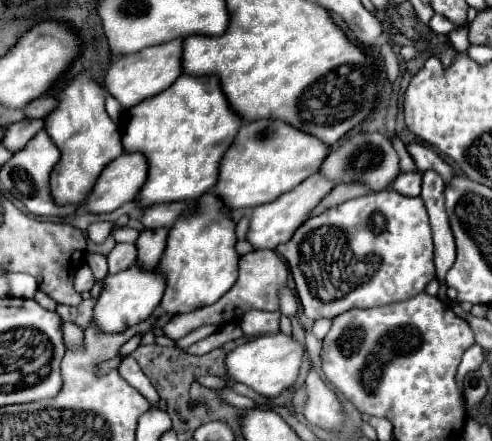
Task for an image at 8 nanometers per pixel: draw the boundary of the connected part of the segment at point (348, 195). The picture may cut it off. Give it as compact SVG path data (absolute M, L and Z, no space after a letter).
M335 186L335 188L315 206L315 210L311 210L311 216L321 214L323 210L327 210L327 208L331 208L331 206L337 206L337 204L343 204L343 202L347 202L347 200L351 200L351 198L365 196L365 194L369 194L369 192L371 192L371 190L363 190L363 186Z

